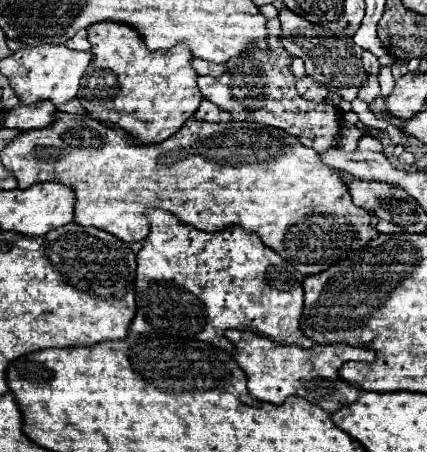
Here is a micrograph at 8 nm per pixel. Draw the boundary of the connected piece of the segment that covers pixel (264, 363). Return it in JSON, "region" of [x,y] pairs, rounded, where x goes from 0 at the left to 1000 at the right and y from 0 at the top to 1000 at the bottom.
{"region":[[[529,730],[525,743],[553,765],[553,805],[571,819],[581,841],[581,867],[614,889],[660,894],[674,876],[707,876],[735,898],[787,912],[801,898],[829,889],[843,872],[843,858],[792,836],[792,814],[815,796],[871,801],[876,779],[867,770],[829,770],[815,761],[759,761],[731,765],[721,774],[698,765],[646,761],[618,743],[600,743],[595,735]]]}

